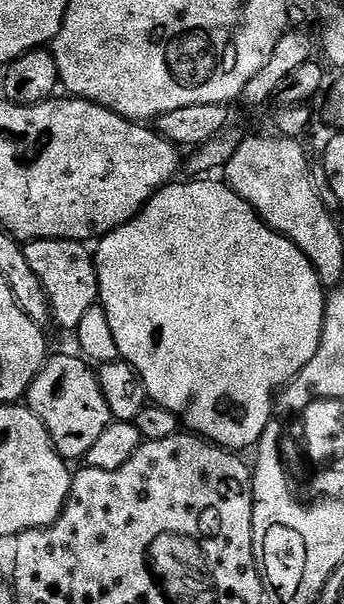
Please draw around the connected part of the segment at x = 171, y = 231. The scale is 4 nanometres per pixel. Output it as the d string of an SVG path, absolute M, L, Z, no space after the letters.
M175 180L175 181L172 181L172 182L171 182L171 183L170 183L170 184L168 184L168 185L165 185L165 186L162 186L162 187L161 187L161 189L159 189L159 191L158 191L158 192L157 192L157 193L156 193L156 194L154 194L154 196L152 196L152 197L151 197L151 199L150 199L150 200L149 200L149 201L148 201L148 202L146 202L146 203L145 203L145 205L144 205L144 206L143 206L143 209L142 209L142 210L140 210L140 211L139 211L139 213L138 213L138 214L136 214L136 215L135 215L135 217L134 217L134 218L131 218L131 219L130 219L130 220L128 220L128 221L127 221L127 222L126 222L126 224L125 224L125 225L123 225L123 226L118 226L118 227L117 227L117 228L116 228L116 230L111 230L111 231L110 231L110 232L108 232L108 233L107 233L107 234L106 234L106 235L105 235L105 236L104 236L104 237L103 237L103 238L101 238L101 239L98 239L98 242L97 242L97 245L96 245L96 246L99 246L99 247L97 247L97 248L96 248L96 247L94 247L94 250L93 250L93 257L94 257L94 259L95 259L95 271L96 271L96 272L97 272L97 276L98 276L98 277L99 277L99 300L98 300L98 305L101 305L101 306L103 306L103 307L104 307L104 308L105 308L105 316L109 316L109 328L113 328L113 340L117 340L117 348L118 348L118 349L119 349L119 356L120 356L120 359L122 359L122 361L125 361L125 362L127 362L127 363L129 363L129 365L130 365L130 366L131 366L131 367L133 367L133 369L134 369L134 370L135 370L135 371L137 371L137 373L138 373L138 374L139 374L139 375L140 375L140 376L141 376L141 380L142 380L142 381L143 381L143 383L144 383L144 384L145 384L145 388L146 388L146 389L147 389L147 397L148 397L148 399L150 399L150 401L151 401L151 402L152 402L152 403L154 403L154 405L157 405L157 406L159 406L159 407L161 407L161 409L163 409L163 410L168 410L168 411L169 411L169 412L173 412L173 413L174 413L174 414L177 414L177 415L180 415L180 416L181 416L181 422L182 422L182 425L183 425L183 426L184 426L184 427L186 427L186 429L187 429L187 430L188 430L188 431L190 431L190 433L193 433L193 434L197 434L197 435L199 435L199 437L201 437L201 438L205 438L205 439L207 439L207 441L208 441L208 442L214 442L214 443L215 443L215 445L216 445L216 446L222 446L222 447L223 447L223 449L225 449L225 450L229 450L229 451L232 451L232 452L244 452L244 451L243 451L243 450L247 450L247 449L249 449L249 450L248 450L248 451L250 451L250 450L251 450L251 449L252 449L252 448L255 448L255 447L258 447L258 444L259 444L259 441L260 441L260 440L261 440L261 436L262 436L262 435L263 435L263 433L264 433L264 432L265 432L265 428L266 428L266 427L267 427L267 426L268 426L268 424L270 424L270 423L271 423L271 421L273 421L273 414L271 414L271 406L272 406L272 410L273 410L273 403L274 403L274 402L275 402L275 401L276 401L276 398L277 398L277 392L279 392L279 391L282 391L282 390L283 390L283 389L284 389L284 387L286 387L286 386L287 386L287 385L288 385L288 384L290 384L290 383L292 383L292 382L294 382L294 380L295 380L295 378L296 378L296 377L297 377L297 376L298 376L298 375L299 375L299 374L300 374L300 372L302 372L302 370L303 370L303 369L304 369L304 368L305 368L305 364L309 364L309 360L313 360L313 356L314 356L314 355L315 355L315 353L316 353L316 352L317 352L317 348L318 348L318 347L319 347L319 345L320 345L320 344L321 344L321 336L322 336L322 335L323 335L323 317L324 317L324 316L325 316L325 308L326 308L326 307L327 307L327 300L326 300L326 297L325 297L325 287L324 287L324 284L323 284L323 281L322 281L322 280L320 280L320 279L319 279L319 277L318 277L318 276L317 276L317 272L316 272L316 271L315 271L315 269L314 269L314 268L313 268L313 264L312 264L312 263L311 263L311 262L310 262L310 261L309 261L309 260L308 260L308 259L307 259L307 258L306 258L306 256L305 256L305 255L304 255L304 254L303 254L303 253L302 253L302 252L301 252L301 248L297 248L297 247L296 247L296 246L294 246L294 244L293 244L293 243L291 243L291 241L290 241L290 240L289 240L289 239L287 239L287 238L286 238L286 237L285 237L285 236L281 236L281 235L280 235L280 234L279 234L279 233L277 233L277 232L276 232L276 231L275 231L275 230L274 230L274 229L273 229L273 228L269 228L269 227L268 227L268 226L267 226L267 225L266 225L266 224L264 224L264 222L263 222L263 221L262 221L262 220L260 220L260 219L259 219L259 213L257 213L257 212L256 212L256 211L255 211L255 209L254 209L254 208L253 208L253 207L252 207L252 206L250 206L250 204L249 204L249 203L247 203L247 202L246 202L246 201L245 201L245 200L241 200L241 196L237 196L237 192L233 192L233 191L232 191L232 190L231 190L231 188L230 188L230 186L228 186L228 185L226 185L226 184L224 184L224 183L223 183L223 182L222 182L222 181L219 181L219 182L220 182L220 183L219 183L219 182L207 182L207 181L211 181L211 180L187 180L187 181L191 181L191 182L179 182L179 181L180 181L180 180Z

